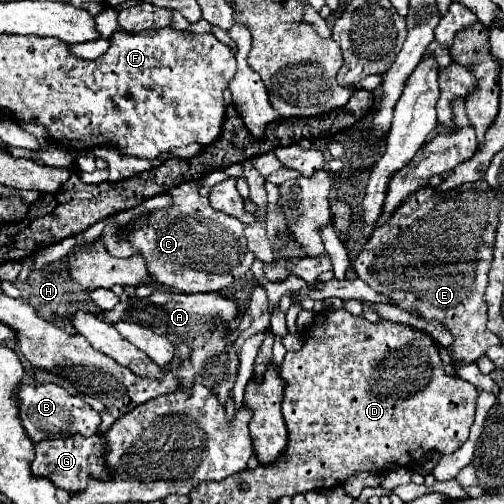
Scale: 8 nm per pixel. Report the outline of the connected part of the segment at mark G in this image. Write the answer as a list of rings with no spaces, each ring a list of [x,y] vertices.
[[[79,434],[67,438],[67,440],[43,440],[39,444],[35,444],[35,462],[31,464],[31,470],[35,470],[35,474],[49,478],[57,488],[63,488],[67,492],[77,492],[77,490],[85,490],[85,482],[87,476],[93,478],[103,478],[107,480],[109,474],[103,468],[103,442],[101,436],[91,436],[91,438],[83,438]]]

